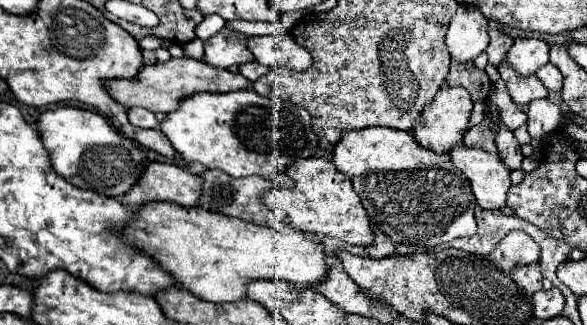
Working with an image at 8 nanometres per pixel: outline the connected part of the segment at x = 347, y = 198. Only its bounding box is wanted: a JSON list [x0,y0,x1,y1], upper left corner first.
[263,157,373,245]

